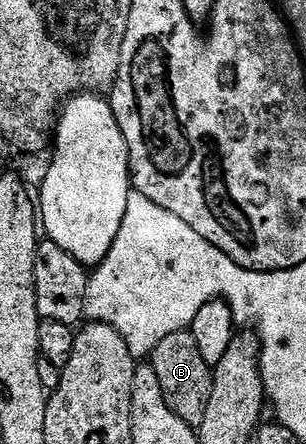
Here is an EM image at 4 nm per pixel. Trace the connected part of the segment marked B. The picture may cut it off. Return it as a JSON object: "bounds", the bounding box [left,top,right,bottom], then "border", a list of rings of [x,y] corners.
{"bounds":[151,329,213,428],"border":[[[192,329],[171,332],[171,336],[163,336],[151,355],[151,365],[155,376],[159,376],[159,388],[163,388],[163,396],[179,416],[194,428],[203,424],[203,415],[207,412],[207,404],[211,400],[211,384],[213,383],[213,372],[203,360],[199,352],[199,344],[195,344],[195,336]]]}

